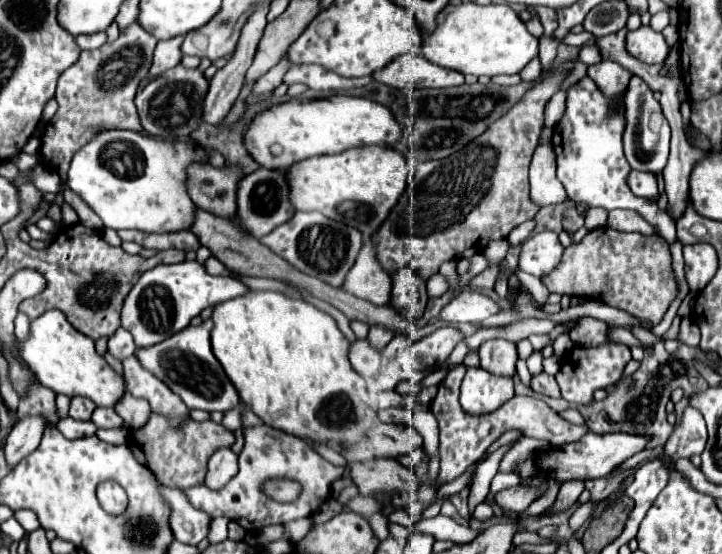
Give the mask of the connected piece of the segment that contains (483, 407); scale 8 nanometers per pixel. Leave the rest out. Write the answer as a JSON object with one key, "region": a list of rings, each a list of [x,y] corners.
{"region":[[[467,367],[461,385],[461,407],[473,415],[495,411],[501,403],[515,395],[514,381],[505,375],[495,375],[483,367]]]}

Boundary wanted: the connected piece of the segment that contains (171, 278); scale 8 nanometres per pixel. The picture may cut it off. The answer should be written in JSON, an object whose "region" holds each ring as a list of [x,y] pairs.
{"region":[[[183,261],[175,265],[157,265],[141,275],[141,281],[127,295],[121,311],[121,325],[135,337],[137,347],[151,347],[169,339],[171,335],[183,331],[193,317],[197,317],[205,307],[213,307],[225,299],[243,295],[247,287],[225,275],[207,273],[205,265],[197,261]]]}

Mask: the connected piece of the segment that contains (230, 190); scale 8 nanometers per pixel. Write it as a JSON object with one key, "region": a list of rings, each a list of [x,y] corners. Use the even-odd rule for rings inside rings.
{"region":[[[191,163],[187,167],[187,193],[191,201],[219,217],[231,217],[237,211],[237,183],[243,179],[239,165],[213,167],[209,163]]]}

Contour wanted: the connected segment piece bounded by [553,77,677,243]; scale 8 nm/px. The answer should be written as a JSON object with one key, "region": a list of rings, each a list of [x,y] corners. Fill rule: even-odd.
{"region":[[[583,77],[579,83],[567,89],[567,109],[553,131],[557,177],[563,183],[569,199],[575,203],[587,203],[589,207],[603,207],[607,211],[637,211],[655,231],[659,231],[659,235],[673,243],[677,239],[675,223],[667,211],[659,209],[659,205],[651,199],[633,195],[627,185],[631,167],[625,159],[621,143],[625,131],[625,93],[627,91],[621,91],[617,97],[607,97],[589,77]]]}

